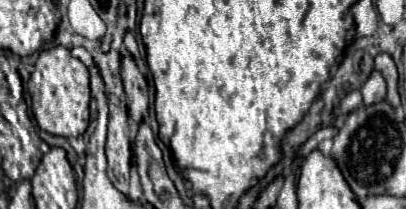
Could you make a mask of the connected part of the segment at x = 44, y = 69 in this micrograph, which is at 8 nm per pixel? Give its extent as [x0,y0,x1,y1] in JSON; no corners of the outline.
[27,45,89,137]

